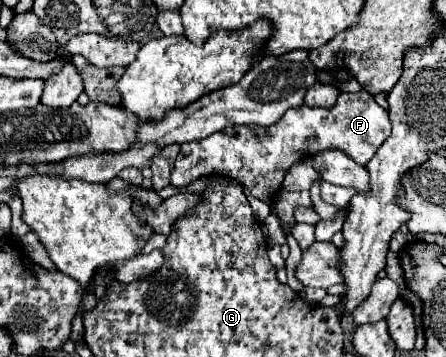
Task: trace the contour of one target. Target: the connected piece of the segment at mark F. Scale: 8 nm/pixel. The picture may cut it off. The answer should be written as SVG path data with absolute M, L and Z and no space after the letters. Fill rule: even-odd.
M368 91L348 95L340 93L338 99L340 101L332 109L308 109L306 105L294 107L286 111L284 117L274 123L274 127L226 127L224 131L218 131L206 139L182 145L174 163L172 185L186 187L192 181L212 173L230 175L238 183L244 183L254 197L272 205L284 173L298 159L328 149L340 149L356 163L366 165L392 131L388 113Z

